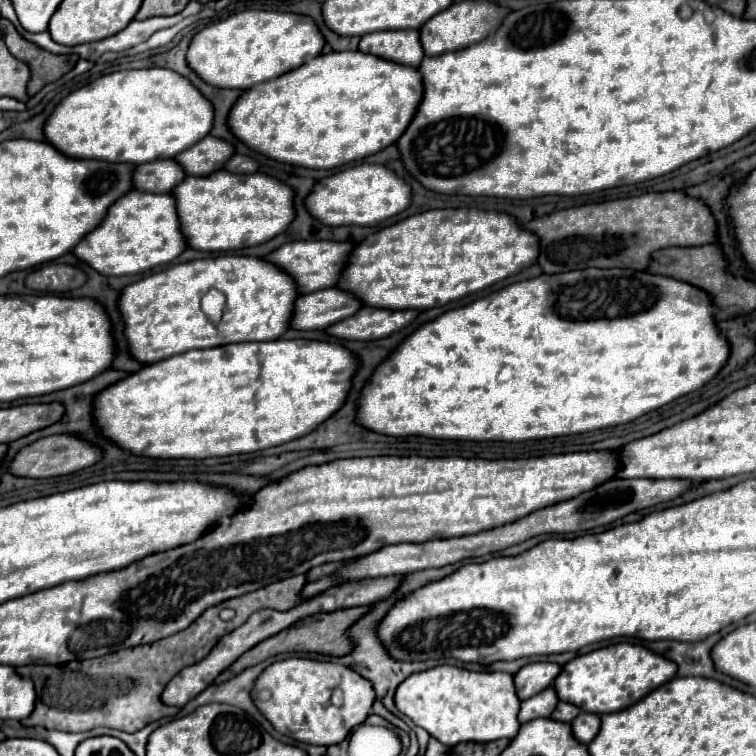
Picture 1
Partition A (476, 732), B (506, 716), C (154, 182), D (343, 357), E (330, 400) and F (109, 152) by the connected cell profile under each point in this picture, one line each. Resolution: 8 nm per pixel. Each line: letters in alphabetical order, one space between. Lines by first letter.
A B
C
D E
F

